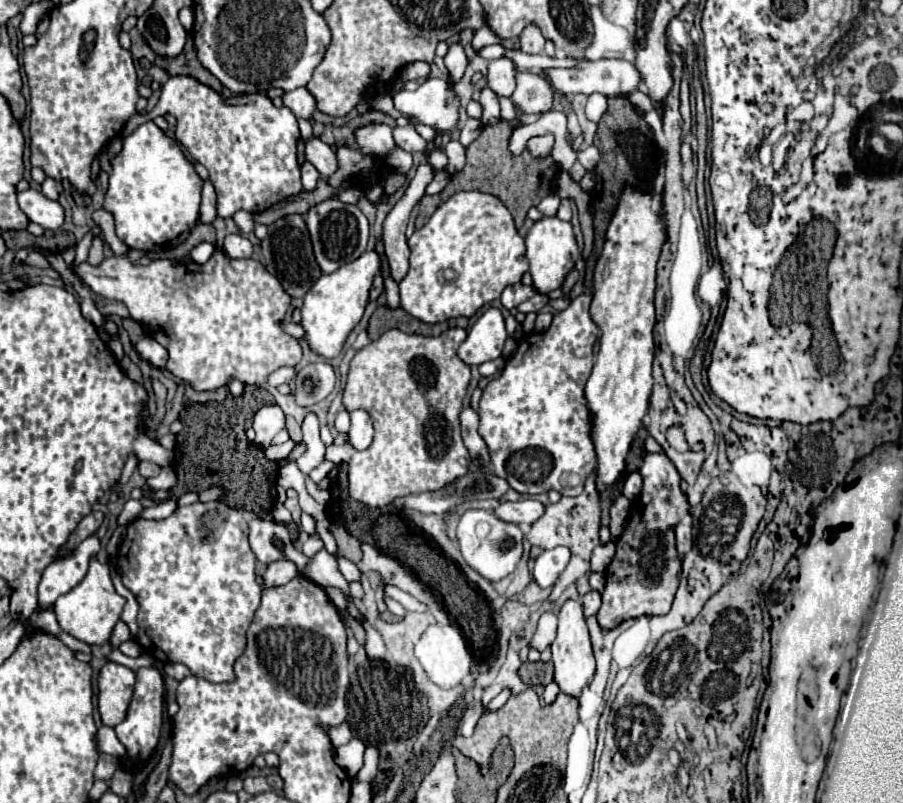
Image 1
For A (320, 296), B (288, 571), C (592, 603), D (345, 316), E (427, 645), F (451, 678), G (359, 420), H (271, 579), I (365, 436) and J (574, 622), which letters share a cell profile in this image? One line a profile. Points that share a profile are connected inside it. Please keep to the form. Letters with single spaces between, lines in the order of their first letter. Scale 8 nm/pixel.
A D
B H
C
E F
G I
J

